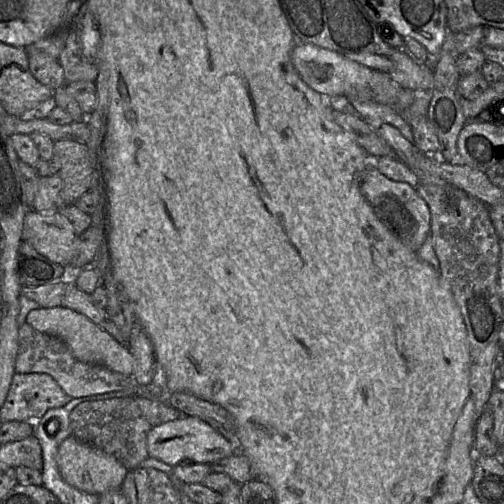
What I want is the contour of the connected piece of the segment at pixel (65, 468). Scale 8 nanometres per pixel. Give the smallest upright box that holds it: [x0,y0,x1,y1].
[56,435,128,496]

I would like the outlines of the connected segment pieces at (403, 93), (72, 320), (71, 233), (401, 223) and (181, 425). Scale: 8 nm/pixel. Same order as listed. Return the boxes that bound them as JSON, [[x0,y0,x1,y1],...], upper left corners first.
[[291,42,414,113],[26,306,134,376],[22,210,78,269],[360,157,430,252],[146,415,238,467]]

